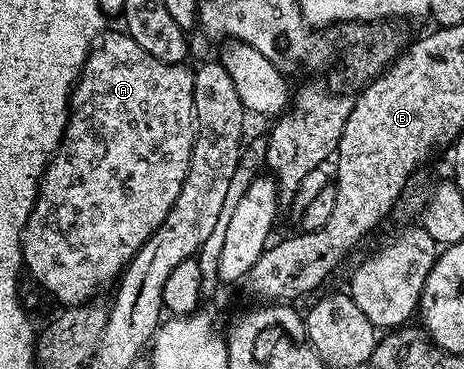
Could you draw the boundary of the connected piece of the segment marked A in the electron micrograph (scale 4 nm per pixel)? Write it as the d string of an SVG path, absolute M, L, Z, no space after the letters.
M127 31L119 32L105 32L88 52L86 63L82 67L79 79L72 86L72 95L68 99L68 122L64 128L64 138L60 140L60 146L56 148L52 160L44 169L44 175L40 178L40 190L36 193L36 202L20 236L20 250L24 256L22 265L26 273L29 273L54 300L61 301L59 304L64 307L85 304L97 296L96 292L99 289L106 288L108 284L111 286L132 262L132 256L147 243L150 235L154 235L155 229L162 224L167 213L174 207L184 180L187 179L195 143L193 70L187 69L187 64L184 63L175 65L162 63L162 59L154 59L150 51L142 51L142 47L138 47L136 40Z

